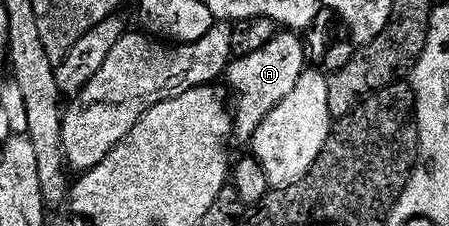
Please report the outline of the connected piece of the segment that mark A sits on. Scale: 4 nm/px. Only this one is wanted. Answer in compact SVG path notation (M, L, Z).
M281 31L255 53L234 58L227 67L229 83L238 91L237 111L232 112L236 138L252 140L259 125L295 89L295 85L306 74L305 63L309 58L305 53L304 40L291 31Z

